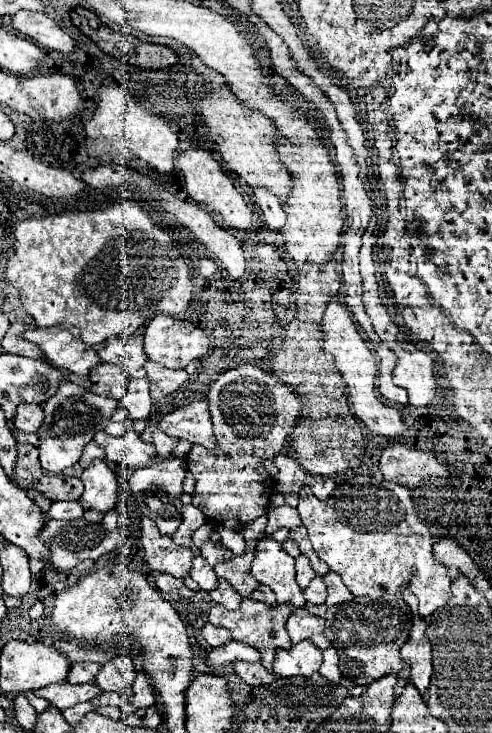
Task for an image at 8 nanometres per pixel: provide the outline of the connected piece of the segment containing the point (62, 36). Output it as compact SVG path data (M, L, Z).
M18 10L12 16L12 24L14 24L14 28L18 32L22 32L24 36L28 36L30 40L34 40L36 44L40 44L40 46L44 46L48 50L56 50L56 52L64 52L64 54L70 54L72 50L76 50L76 40L72 40L44 12Z

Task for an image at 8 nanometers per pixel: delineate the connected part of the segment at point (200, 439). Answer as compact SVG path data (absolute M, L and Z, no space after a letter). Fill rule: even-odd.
M204 400L192 402L188 406L182 406L170 414L166 414L158 426L166 434L188 440L192 444L200 444L204 448L216 446L208 404Z

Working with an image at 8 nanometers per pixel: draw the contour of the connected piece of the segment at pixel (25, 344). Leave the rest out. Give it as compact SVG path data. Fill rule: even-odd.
M12 322L12 324L10 324L10 330L6 332L6 336L4 336L4 340L2 340L4 352L44 360L44 352L40 350L40 346L28 342L28 340L22 336L24 330L26 330L26 326L24 326L22 322Z

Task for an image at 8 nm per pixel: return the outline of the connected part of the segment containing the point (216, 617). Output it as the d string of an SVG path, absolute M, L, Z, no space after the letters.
M244 598L240 602L240 608L230 612L226 610L224 606L220 604L214 604L210 608L210 622L216 624L216 626L226 626L232 630L234 634L234 640L238 642L244 642L248 646L254 646L258 652L260 652L260 662L272 670L272 662L274 662L274 654L276 654L276 648L288 648L292 646L290 644L290 638L288 638L288 632L284 628L288 616L294 612L292 606L284 604L284 606L276 606L276 608L270 608L262 602L256 602L256 600L250 600L250 598Z

